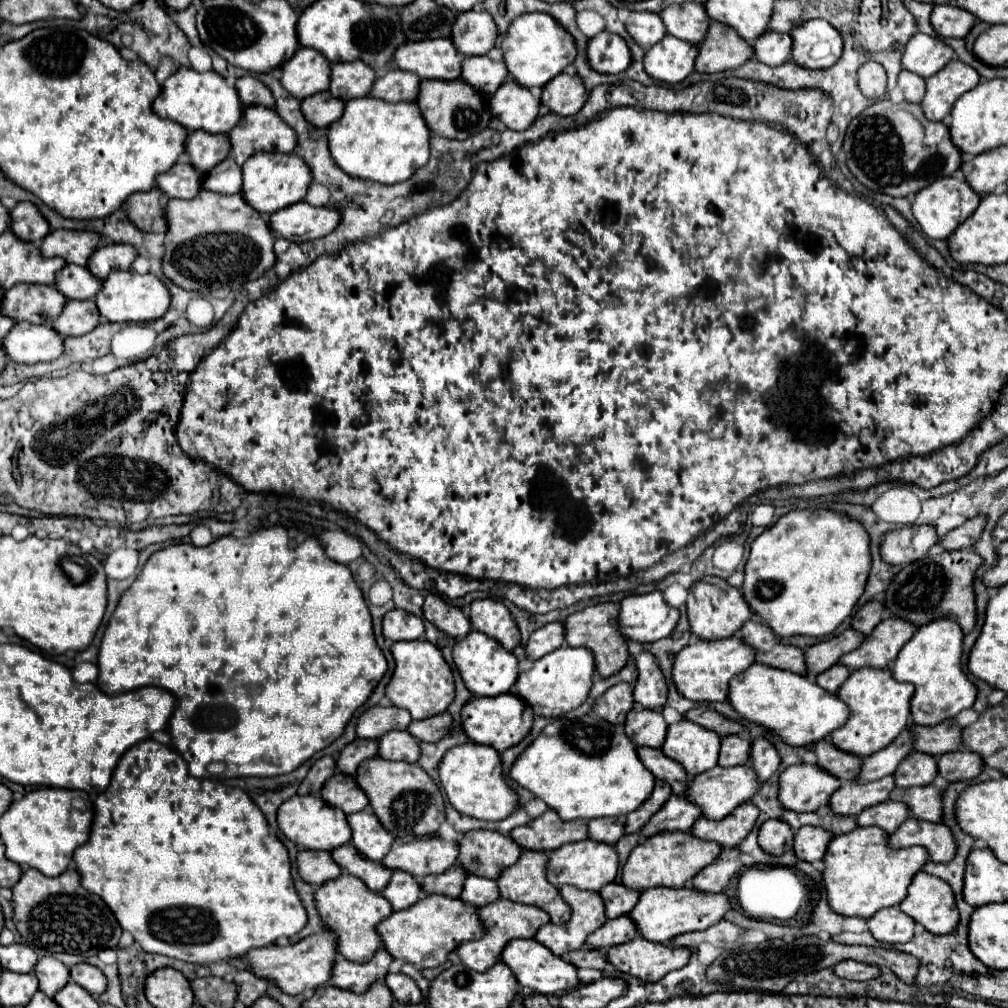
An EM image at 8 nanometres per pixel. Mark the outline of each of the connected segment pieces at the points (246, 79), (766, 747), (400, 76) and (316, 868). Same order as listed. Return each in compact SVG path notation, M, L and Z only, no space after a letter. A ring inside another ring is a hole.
M242 76L236 80L236 90L240 96L240 102L244 106L266 106L274 108L274 98L270 90L258 82L254 76Z
M758 736L752 742L752 752L750 752L752 766L760 778L760 782L768 780L780 766L780 754L778 748L772 744L768 736Z
M388 70L384 76L374 80L370 96L386 102L410 102L416 100L418 86L420 86L420 78L414 76L412 72Z
M304 850L298 854L298 870L300 876L314 886L326 884L328 880L342 874L342 868L334 864L330 852L312 852L312 850Z

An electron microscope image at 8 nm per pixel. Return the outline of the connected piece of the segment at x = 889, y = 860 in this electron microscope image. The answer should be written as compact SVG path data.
M860 826L848 834L834 836L824 858L824 884L828 890L828 904L842 916L870 918L874 912L898 906L906 898L906 888L914 874L928 862L928 852L920 846L892 848L888 834L876 826Z

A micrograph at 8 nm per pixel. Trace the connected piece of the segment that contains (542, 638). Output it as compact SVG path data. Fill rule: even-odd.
M552 622L552 624L542 626L540 630L536 630L530 636L530 640L526 644L526 654L528 654L528 658L538 660L538 658L550 654L552 650L560 648L564 642L566 642L564 622Z

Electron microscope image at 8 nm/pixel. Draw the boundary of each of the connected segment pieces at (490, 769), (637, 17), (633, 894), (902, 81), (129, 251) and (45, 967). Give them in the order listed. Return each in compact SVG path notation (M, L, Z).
M466 742L448 750L444 760L440 762L440 782L452 806L458 812L478 820L504 820L516 808L520 808L518 794L504 780L500 752L492 746Z
M632 12L624 26L626 32L634 38L634 42L640 44L644 50L648 50L666 34L660 16L654 12Z
M612 882L604 886L600 890L600 896L604 898L608 918L618 918L622 914L628 914L636 906L636 900L640 900L640 892L626 888L620 882Z
M902 70L900 76L898 76L898 86L902 88L904 92L904 98L908 102L920 102L924 92L926 92L926 82L924 78L908 72L908 70Z
M106 244L100 246L88 260L86 268L100 280L104 280L112 270L128 270L138 252L128 244Z
M44 956L38 960L36 968L34 968L34 974L38 976L38 982L40 982L40 990L46 994L46 996L54 996L56 992L60 992L68 980L70 980L70 970L56 958L52 956Z

